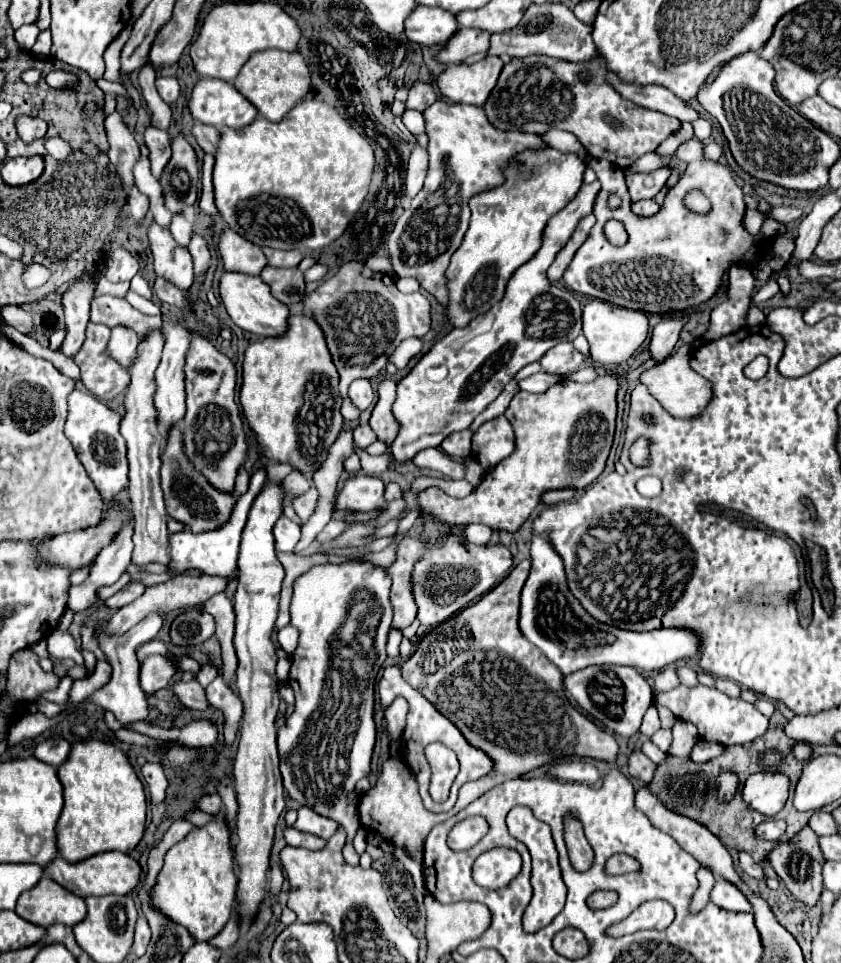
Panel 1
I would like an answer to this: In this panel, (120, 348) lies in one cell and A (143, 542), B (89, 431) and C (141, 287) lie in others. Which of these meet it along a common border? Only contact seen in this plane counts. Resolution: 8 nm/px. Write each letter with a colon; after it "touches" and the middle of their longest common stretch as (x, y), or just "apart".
A: touches (135, 356)
B: apart
C: apart

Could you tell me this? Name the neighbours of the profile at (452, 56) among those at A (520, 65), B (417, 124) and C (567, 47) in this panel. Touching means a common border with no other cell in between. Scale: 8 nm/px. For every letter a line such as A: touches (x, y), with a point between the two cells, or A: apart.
A: apart
B: apart
C: touches (490, 42)

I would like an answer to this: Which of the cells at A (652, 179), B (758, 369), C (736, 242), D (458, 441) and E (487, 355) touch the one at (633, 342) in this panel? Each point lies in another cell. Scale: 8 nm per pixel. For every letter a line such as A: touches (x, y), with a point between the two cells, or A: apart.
A: apart
B: apart
C: touches (618, 305)
D: apart
E: touches (581, 318)

